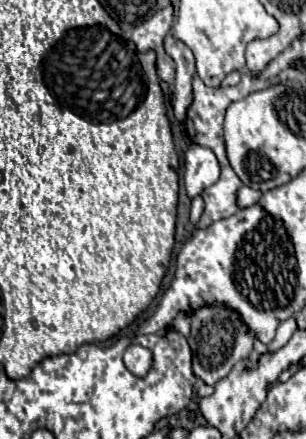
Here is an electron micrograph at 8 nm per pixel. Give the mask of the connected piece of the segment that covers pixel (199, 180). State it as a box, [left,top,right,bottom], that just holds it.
[184,142,220,198]

